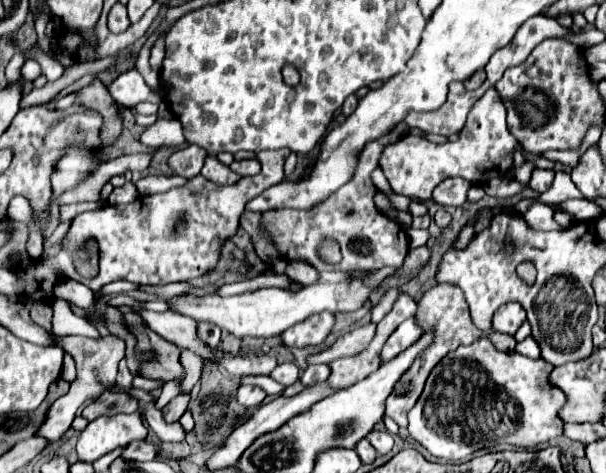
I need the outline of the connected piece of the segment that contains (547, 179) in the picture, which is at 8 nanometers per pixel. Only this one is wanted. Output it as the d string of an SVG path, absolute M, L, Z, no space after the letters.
M534 170L532 178L530 178L530 188L534 188L536 192L544 192L552 186L554 182L554 170Z

